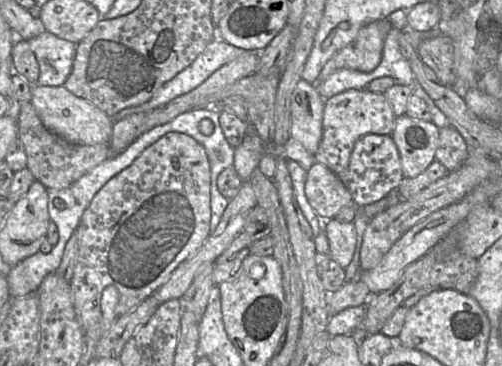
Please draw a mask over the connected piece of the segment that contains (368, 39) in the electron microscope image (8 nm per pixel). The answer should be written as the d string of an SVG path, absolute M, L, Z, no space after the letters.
M388 19L363 26L351 43L329 59L314 83L323 82L332 72L341 68L373 71L381 62L384 41L392 28Z

